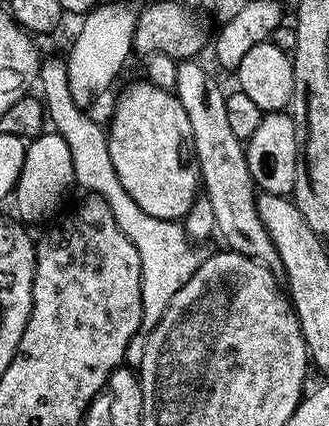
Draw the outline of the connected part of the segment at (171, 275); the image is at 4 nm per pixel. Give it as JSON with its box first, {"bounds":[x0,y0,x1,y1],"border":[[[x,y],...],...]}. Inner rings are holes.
{"bounds":[39,58,202,368],"border":[[[45,58],[39,71],[39,97],[44,103],[44,111],[48,121],[53,121],[52,129],[63,140],[67,140],[67,148],[71,151],[73,180],[78,187],[82,186],[90,195],[102,198],[111,208],[115,216],[115,224],[123,228],[127,240],[135,244],[135,252],[139,252],[141,265],[141,329],[135,332],[131,344],[125,353],[124,365],[139,368],[143,364],[143,348],[147,348],[149,333],[154,325],[167,312],[167,304],[191,280],[191,276],[202,264],[200,254],[194,241],[185,234],[185,227],[180,221],[159,220],[155,216],[147,216],[131,196],[127,196],[127,188],[119,184],[119,176],[115,176],[115,164],[111,164],[109,155],[109,135],[106,127],[101,126],[87,114],[83,107],[75,104],[71,96],[67,80],[66,63],[61,58]]]}

